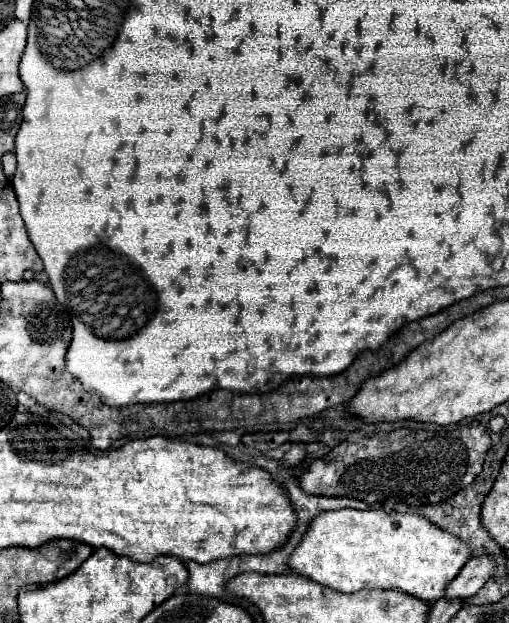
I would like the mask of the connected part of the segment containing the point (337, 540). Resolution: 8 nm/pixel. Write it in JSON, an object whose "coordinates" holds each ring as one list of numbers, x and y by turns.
{"coordinates":[[339,509,339,511,325,511,313,519,303,541,297,545,297,549,289,559,289,569,293,573,299,573,303,577,309,577,325,587,343,593,355,593,361,589,397,589,433,603,445,595,447,585,459,575,461,567,469,561,471,555,473,553,467,543,461,543,459,537,455,537,449,531,441,531,441,527,437,527,427,517,417,515,413,511,397,513,383,509,379,511]]}

